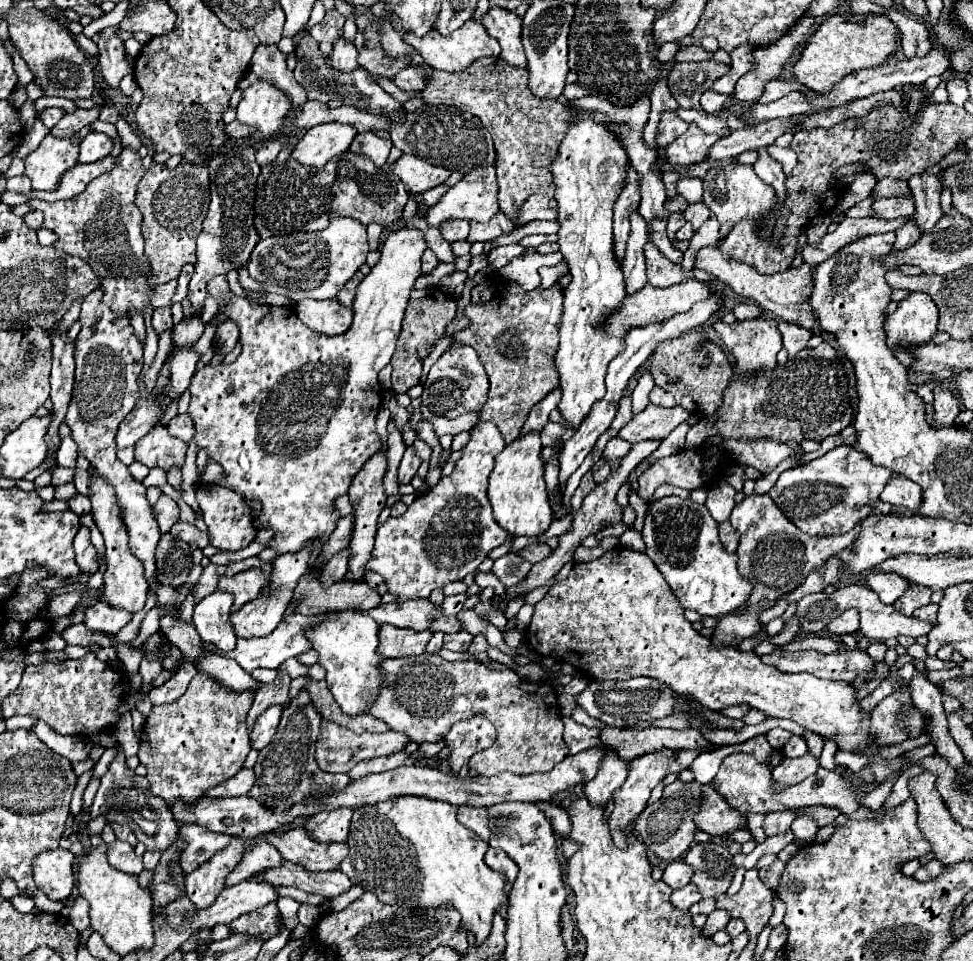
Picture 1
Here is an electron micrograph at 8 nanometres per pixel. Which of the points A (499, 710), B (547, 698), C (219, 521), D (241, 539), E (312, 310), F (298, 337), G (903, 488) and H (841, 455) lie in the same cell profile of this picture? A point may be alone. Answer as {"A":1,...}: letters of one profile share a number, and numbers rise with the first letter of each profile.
{"A":1,"B":1,"C":2,"D":2,"E":3,"F":4,"G":5,"H":6}

